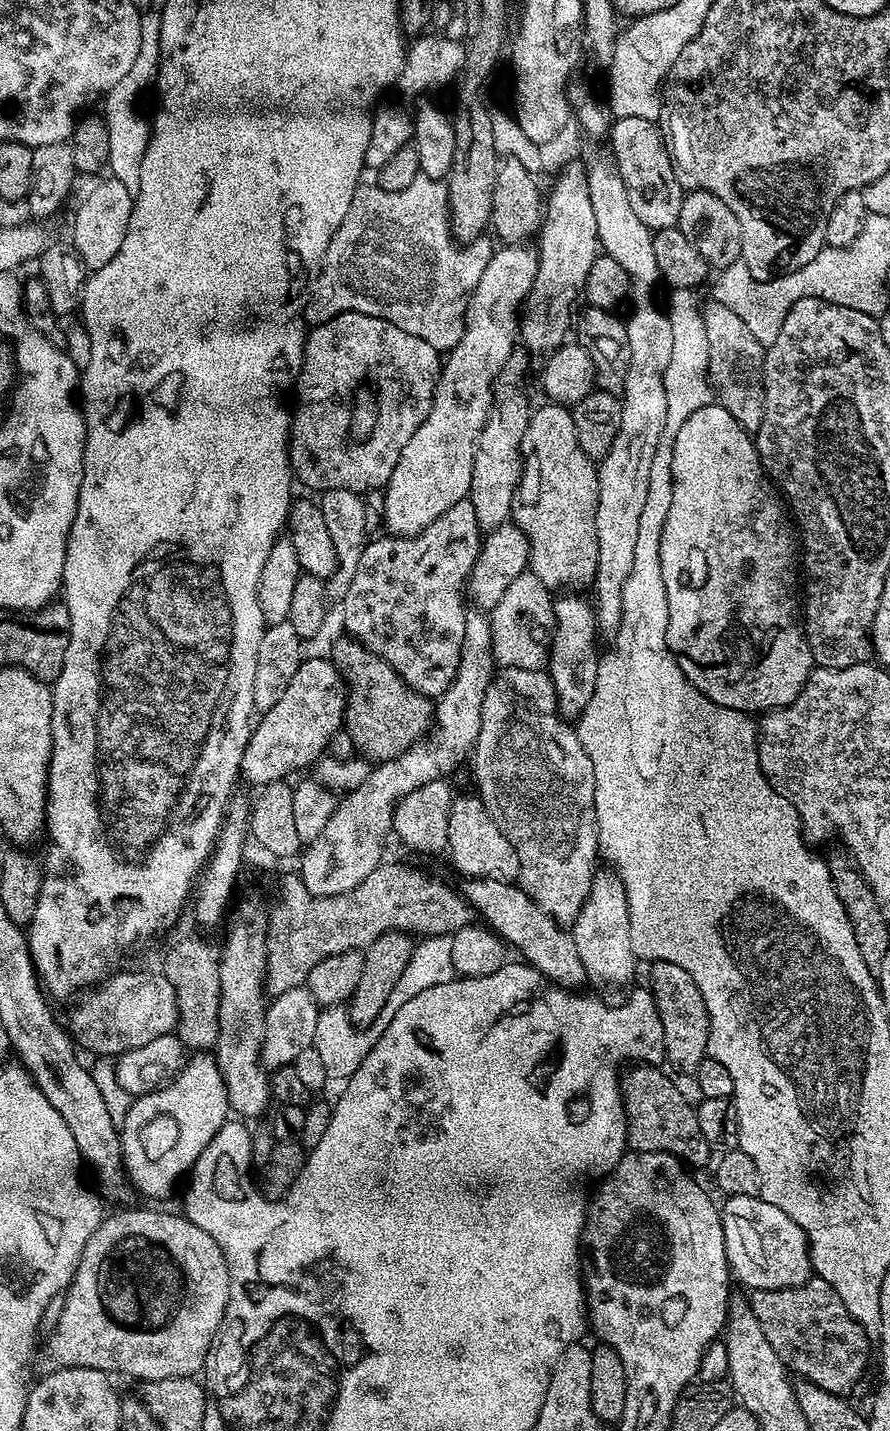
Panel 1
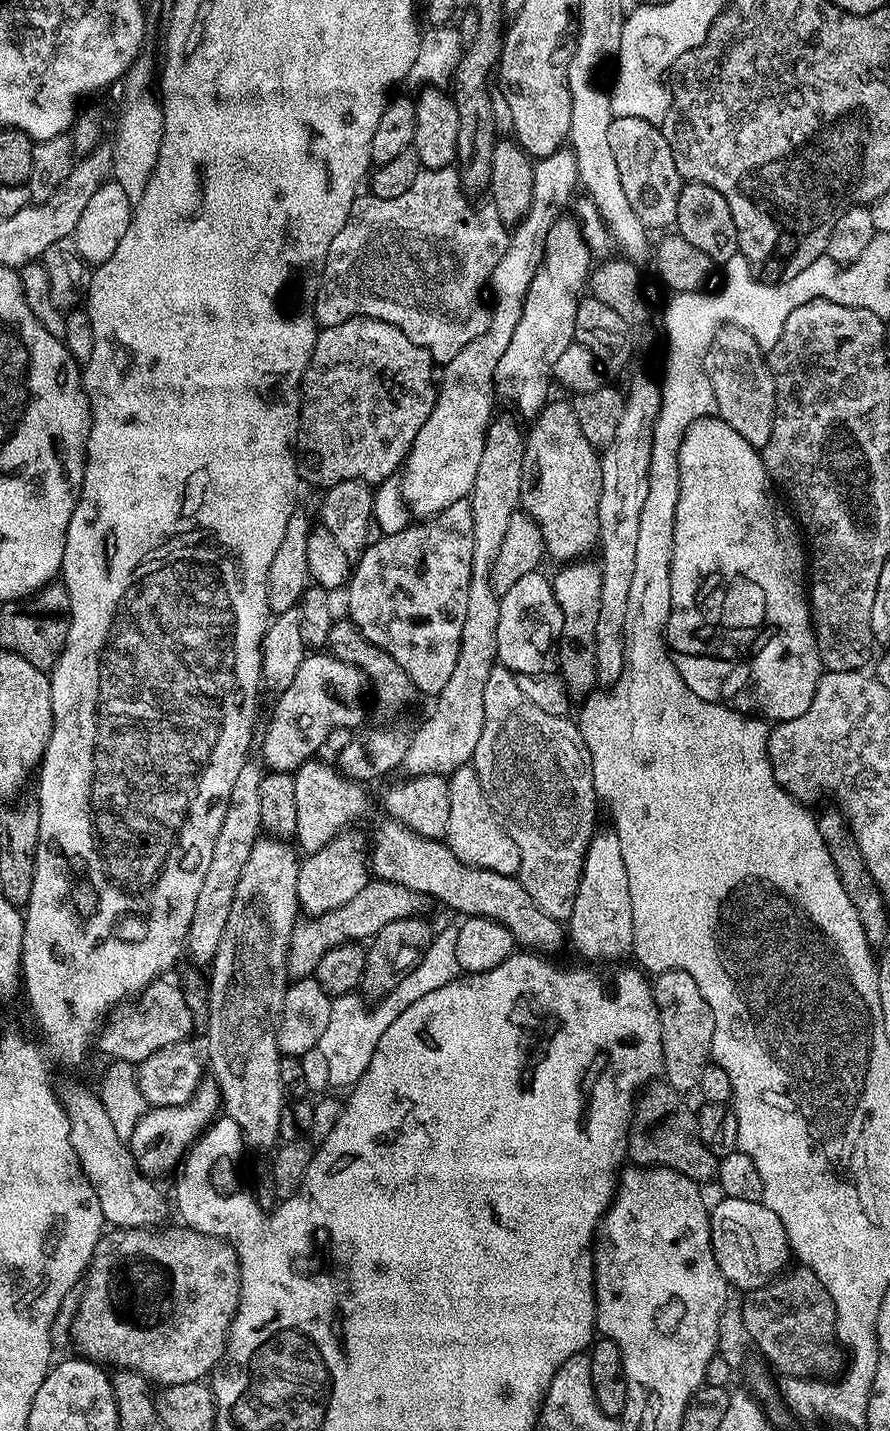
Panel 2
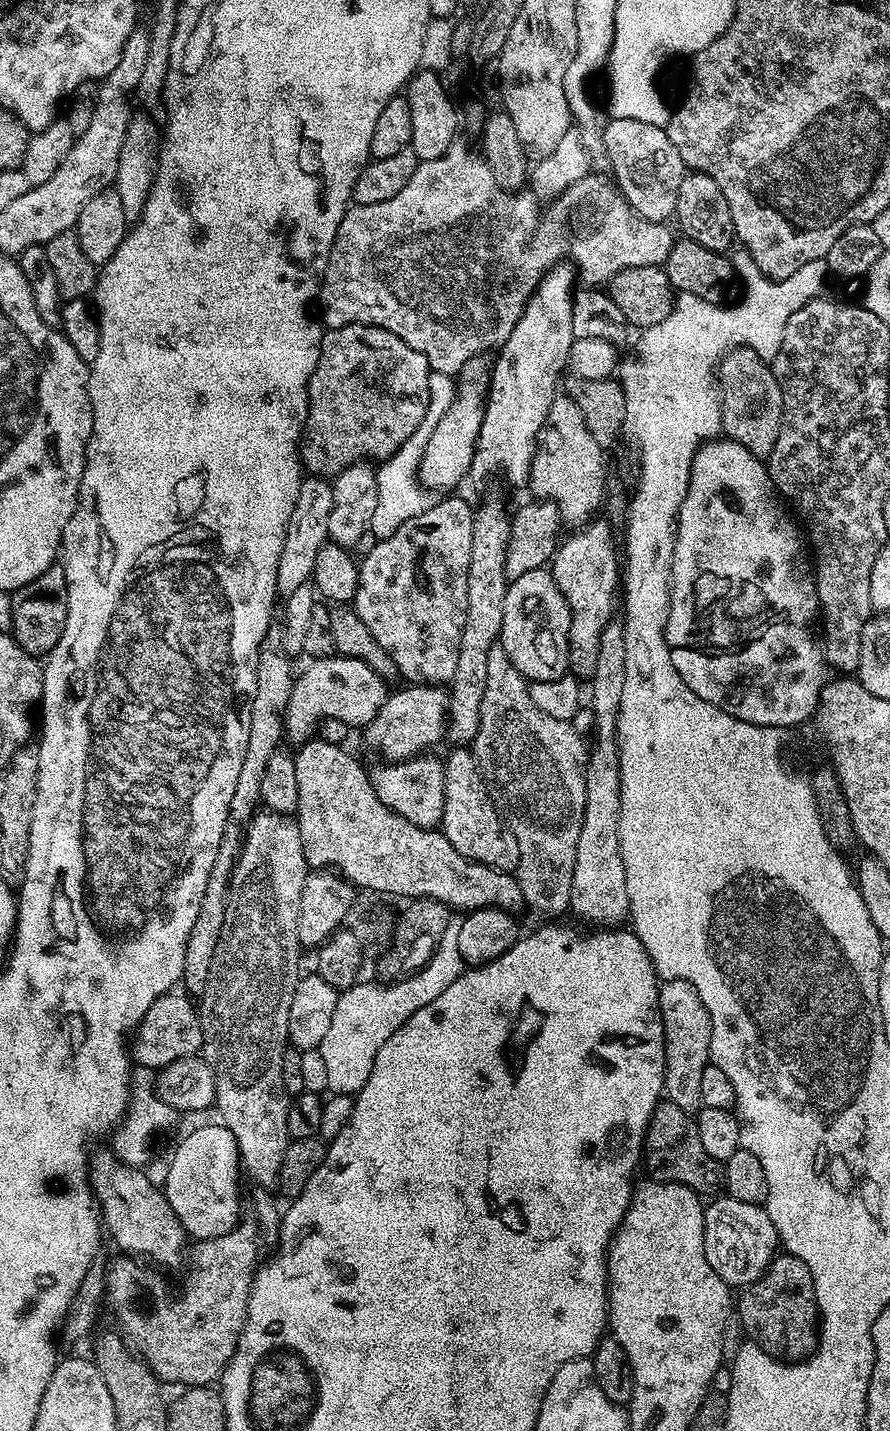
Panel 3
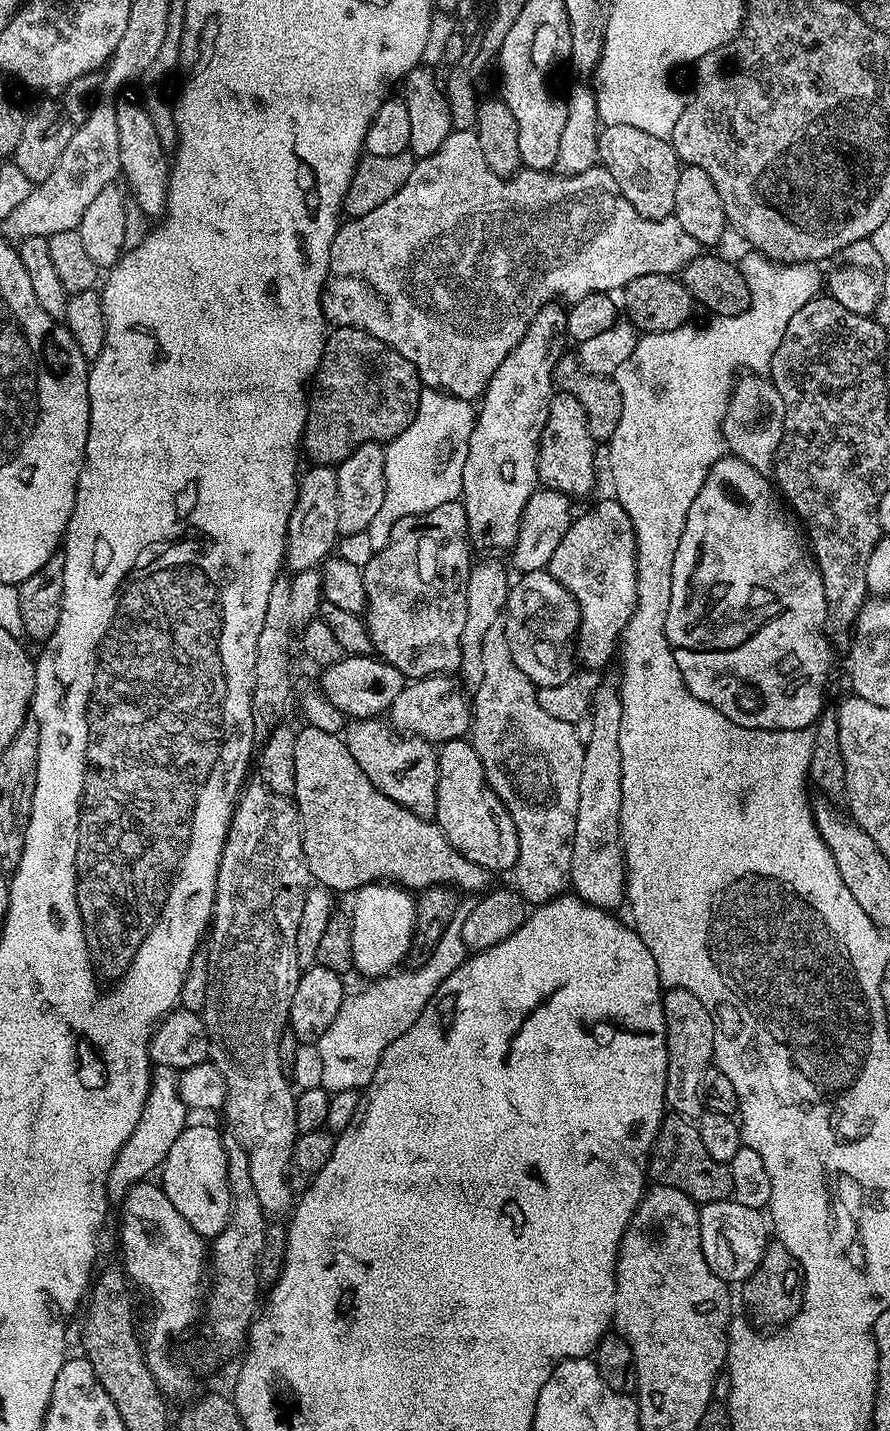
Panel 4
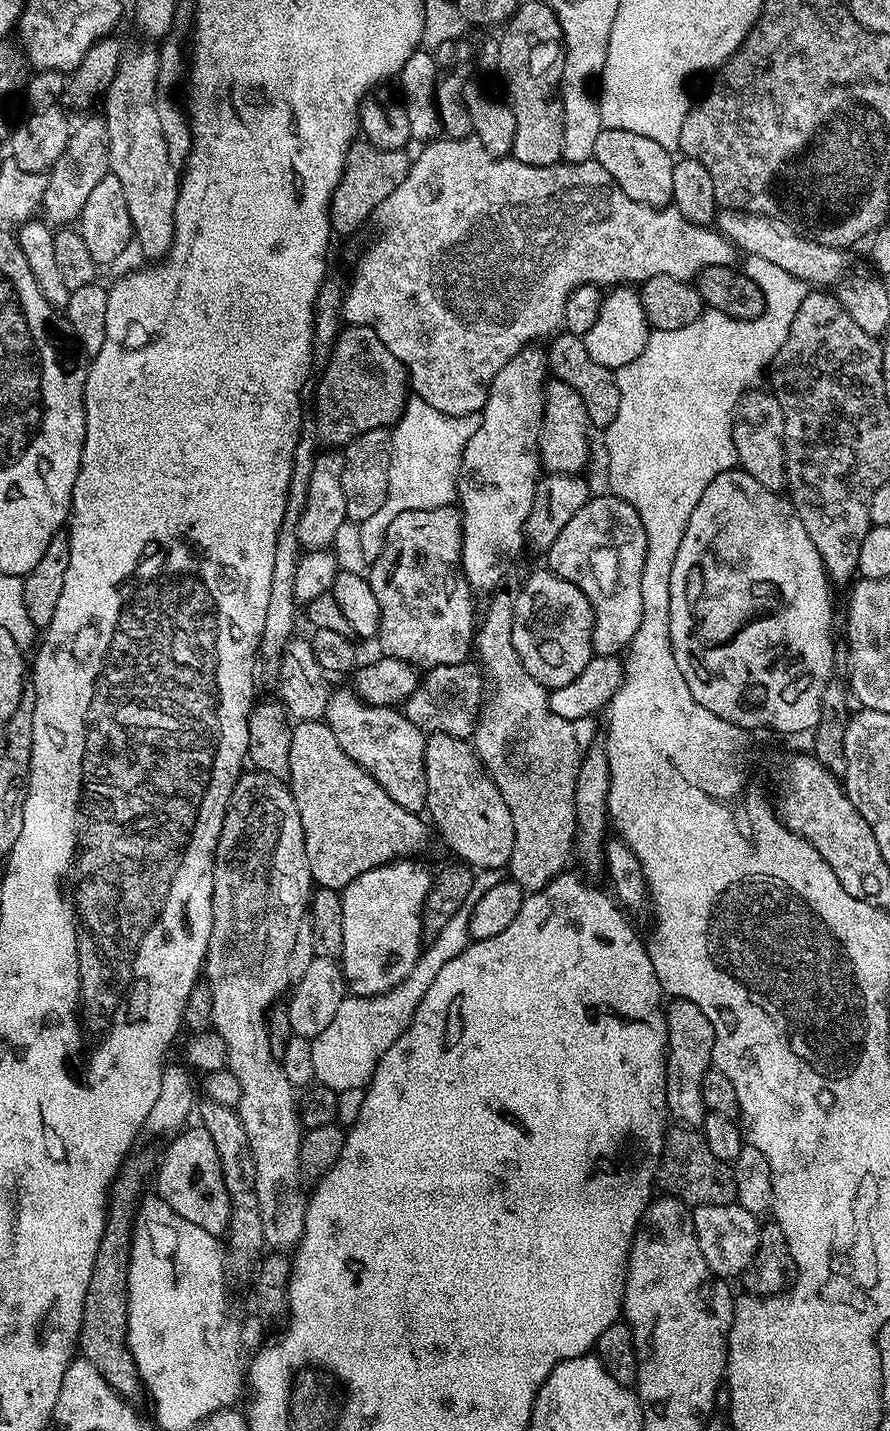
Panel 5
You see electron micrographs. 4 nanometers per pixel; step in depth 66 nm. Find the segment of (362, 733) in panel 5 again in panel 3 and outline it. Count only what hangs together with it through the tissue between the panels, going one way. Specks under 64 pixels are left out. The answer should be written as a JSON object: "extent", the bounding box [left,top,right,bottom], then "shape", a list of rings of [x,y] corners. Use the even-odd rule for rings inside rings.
{"extent":[367,754,445,829],"shape":[[[417,754],[395,762],[376,762],[373,768],[367,769],[368,781],[389,812],[406,818],[406,822],[414,822],[419,828],[439,829],[445,802],[444,760],[435,760],[428,755],[432,754]]]}

